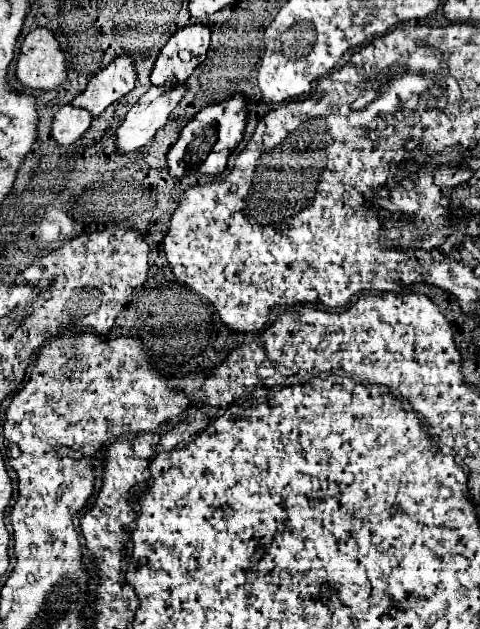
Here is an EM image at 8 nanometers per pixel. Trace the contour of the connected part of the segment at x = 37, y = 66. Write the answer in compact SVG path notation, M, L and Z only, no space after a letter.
M36 27L24 37L16 63L16 79L26 89L36 91L50 91L64 83L64 53L48 29Z

